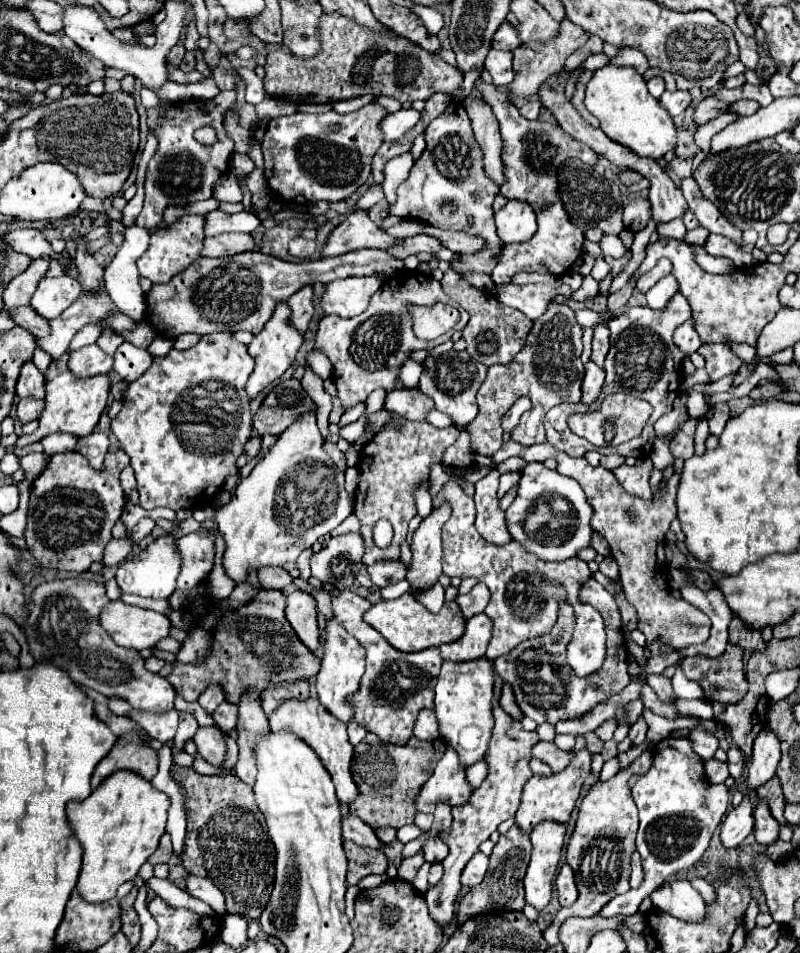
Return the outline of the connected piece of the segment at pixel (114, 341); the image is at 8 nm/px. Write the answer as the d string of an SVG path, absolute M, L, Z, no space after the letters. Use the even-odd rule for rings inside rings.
M104 329L104 333L100 335L100 339L98 339L96 343L98 343L98 347L100 347L104 353L114 355L116 349L124 343L124 339L122 339L120 335L116 335L112 329Z

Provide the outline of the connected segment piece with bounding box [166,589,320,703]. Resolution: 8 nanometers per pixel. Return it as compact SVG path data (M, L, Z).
M258 589L258 593L244 607L218 617L206 659L196 663L174 661L174 671L166 679L186 701L198 701L200 693L210 683L216 683L224 687L226 701L238 703L244 689L254 687L264 691L266 687L282 681L314 677L320 669L320 659L316 659L312 651L298 641L294 629L284 617L284 607L286 597L282 591Z

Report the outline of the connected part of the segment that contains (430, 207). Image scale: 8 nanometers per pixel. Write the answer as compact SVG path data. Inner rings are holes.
M452 101L446 111L436 117L426 129L426 149L420 159L410 169L410 175L396 189L398 201L390 207L392 215L412 217L440 229L458 229L470 235L482 237L486 241L484 249L474 255L460 255L450 267L456 273L486 273L490 275L494 265L502 255L502 245L498 245L498 235L494 227L494 211L492 201L498 195L498 185L486 177L482 165L482 153L478 151L478 143L474 139L470 119L460 101Z

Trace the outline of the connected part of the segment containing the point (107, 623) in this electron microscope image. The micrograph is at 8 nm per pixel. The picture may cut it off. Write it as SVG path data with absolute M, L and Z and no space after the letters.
M110 601L100 613L100 623L116 645L136 651L152 649L170 633L170 619L166 615L122 601Z

